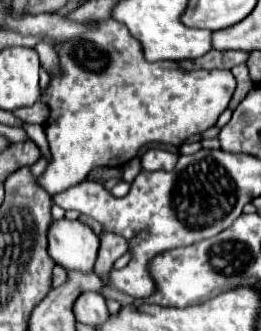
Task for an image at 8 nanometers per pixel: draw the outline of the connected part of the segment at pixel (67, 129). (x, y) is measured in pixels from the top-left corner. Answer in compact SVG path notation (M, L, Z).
M108 18L106 22L90 22L88 30L82 36L70 38L68 42L60 42L58 46L54 46L54 50L58 52L60 72L56 76L50 76L50 84L48 84L48 88L42 94L42 102L48 104L48 108L50 108L50 118L46 120L44 132L46 132L46 138L48 138L48 144L50 144L50 152L52 152L54 160L46 168L46 172L38 178L38 186L42 186L50 196L54 196L54 194L58 194L58 192L62 192L62 190L66 190L70 186L76 186L96 166L116 166L116 168L120 168L122 164L130 162L138 154L138 150L144 144L148 144L148 142L164 142L164 144L180 146L190 136L200 134L200 132L212 128L216 124L218 116L228 108L228 102L230 102L232 92L236 88L236 80L234 80L234 76L232 76L230 70L194 70L194 72L186 72L176 62L146 62L146 58L142 54L142 46L138 44L138 40L132 38L130 32L126 30L126 26L122 26L114 18Z

